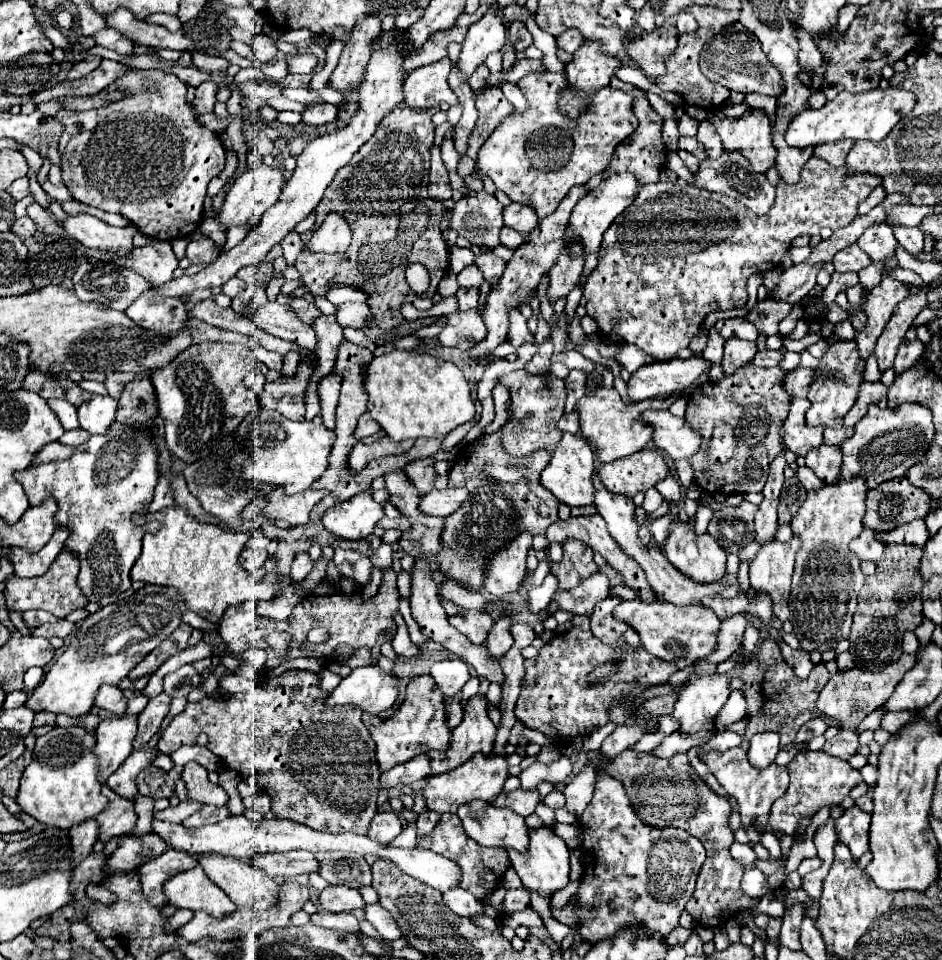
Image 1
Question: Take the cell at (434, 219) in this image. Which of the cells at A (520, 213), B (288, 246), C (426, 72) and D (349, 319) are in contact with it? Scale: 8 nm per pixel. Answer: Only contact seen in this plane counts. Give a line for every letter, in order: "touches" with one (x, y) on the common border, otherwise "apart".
A: apart
B: touches (297, 257)
C: touches (417, 109)
D: touches (370, 315)

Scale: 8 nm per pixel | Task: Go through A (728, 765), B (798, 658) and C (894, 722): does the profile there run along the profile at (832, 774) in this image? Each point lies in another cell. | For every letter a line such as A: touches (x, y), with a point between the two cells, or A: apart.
A: touches (781, 795)
B: apart
C: apart

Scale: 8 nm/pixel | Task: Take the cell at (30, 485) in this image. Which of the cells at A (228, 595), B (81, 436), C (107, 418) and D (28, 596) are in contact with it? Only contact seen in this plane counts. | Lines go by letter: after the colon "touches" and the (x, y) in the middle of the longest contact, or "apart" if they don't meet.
A: touches (133, 565)
B: touches (82, 443)
C: touches (104, 434)
D: touches (78, 573)

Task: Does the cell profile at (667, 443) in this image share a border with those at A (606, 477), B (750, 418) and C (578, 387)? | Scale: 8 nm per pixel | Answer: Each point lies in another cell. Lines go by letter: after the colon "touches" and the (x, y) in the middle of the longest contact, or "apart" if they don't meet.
A: touches (656, 449)
B: touches (696, 433)
C: apart

